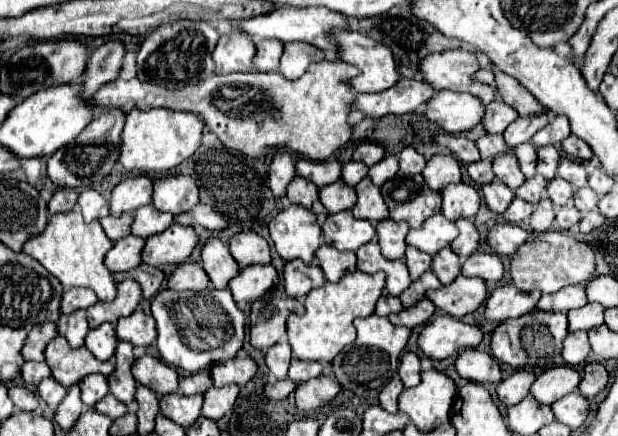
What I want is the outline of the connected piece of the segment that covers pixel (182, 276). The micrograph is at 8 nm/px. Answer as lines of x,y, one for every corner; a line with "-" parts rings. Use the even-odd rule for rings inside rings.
185,262
185,264
177,266
177,270
171,274
171,278
167,282
167,286
177,292
183,292
183,290
199,292
199,290
209,288
209,284
211,282
199,262

